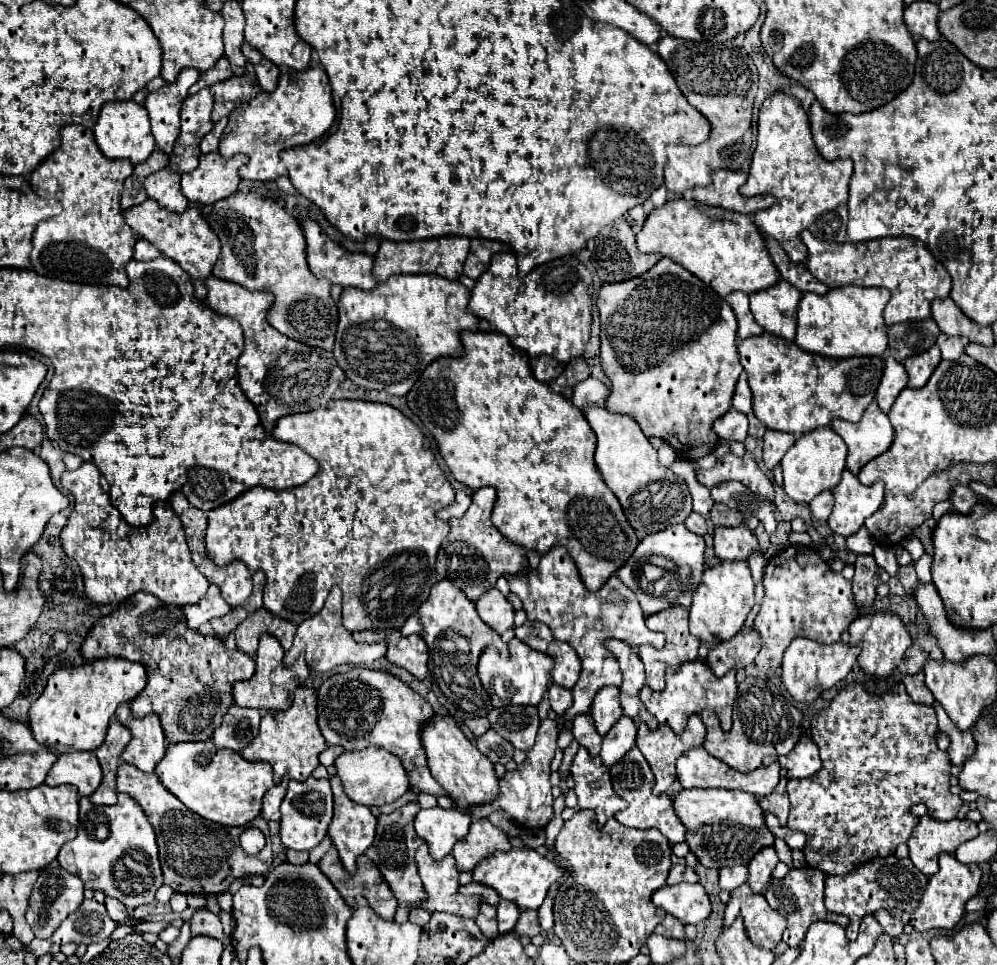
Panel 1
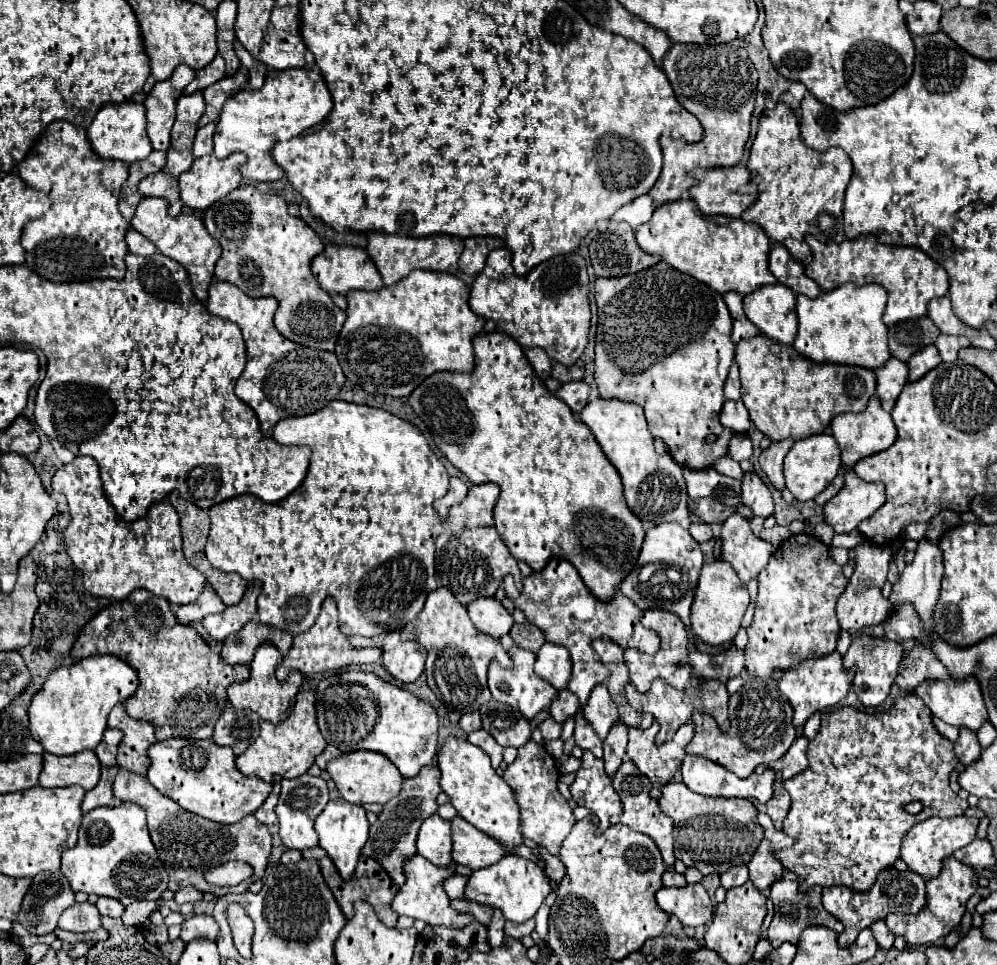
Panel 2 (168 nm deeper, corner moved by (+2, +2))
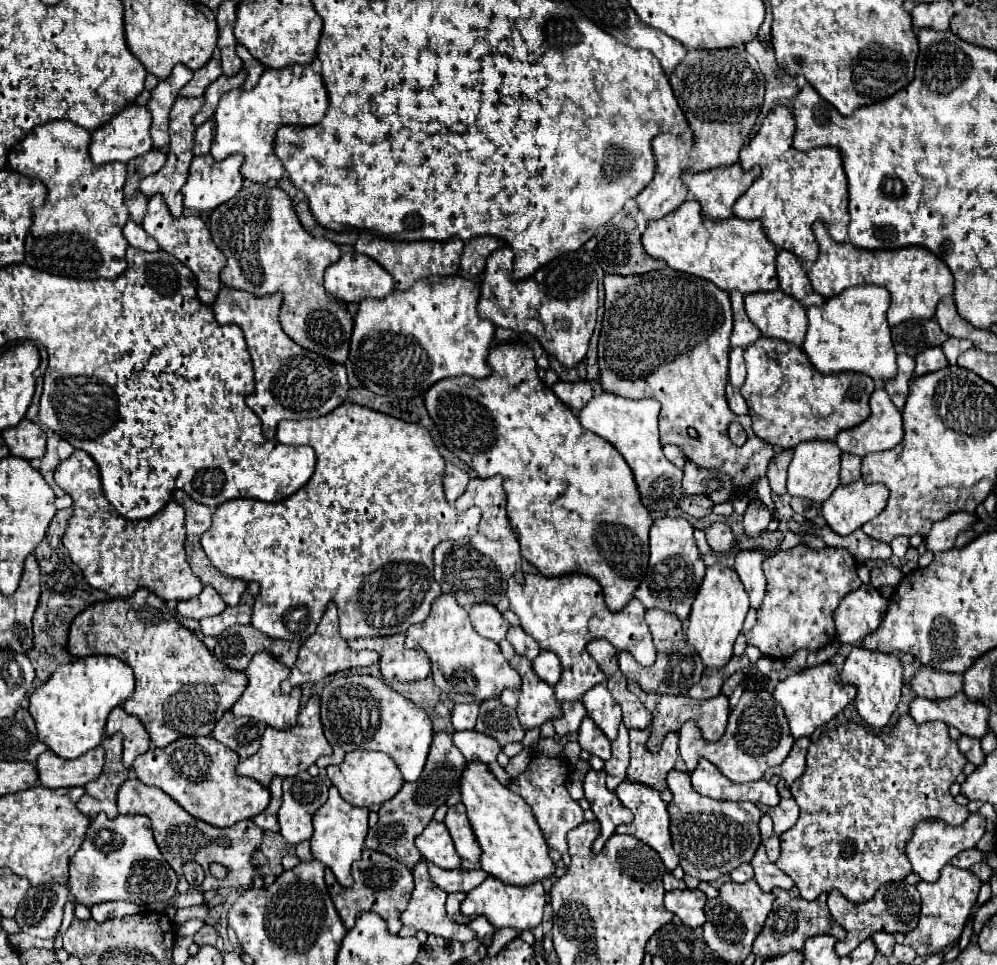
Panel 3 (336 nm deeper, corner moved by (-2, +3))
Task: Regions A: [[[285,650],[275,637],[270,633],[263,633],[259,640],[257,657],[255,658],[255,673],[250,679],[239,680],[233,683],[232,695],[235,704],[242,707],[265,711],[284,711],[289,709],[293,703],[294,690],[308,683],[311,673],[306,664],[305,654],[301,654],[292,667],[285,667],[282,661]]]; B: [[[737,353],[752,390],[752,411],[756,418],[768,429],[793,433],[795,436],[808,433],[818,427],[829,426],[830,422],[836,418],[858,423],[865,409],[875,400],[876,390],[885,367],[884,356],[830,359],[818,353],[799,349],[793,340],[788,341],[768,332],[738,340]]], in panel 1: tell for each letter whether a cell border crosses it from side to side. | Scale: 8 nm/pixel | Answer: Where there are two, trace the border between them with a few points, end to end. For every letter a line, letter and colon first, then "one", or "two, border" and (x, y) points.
A: one
B: one

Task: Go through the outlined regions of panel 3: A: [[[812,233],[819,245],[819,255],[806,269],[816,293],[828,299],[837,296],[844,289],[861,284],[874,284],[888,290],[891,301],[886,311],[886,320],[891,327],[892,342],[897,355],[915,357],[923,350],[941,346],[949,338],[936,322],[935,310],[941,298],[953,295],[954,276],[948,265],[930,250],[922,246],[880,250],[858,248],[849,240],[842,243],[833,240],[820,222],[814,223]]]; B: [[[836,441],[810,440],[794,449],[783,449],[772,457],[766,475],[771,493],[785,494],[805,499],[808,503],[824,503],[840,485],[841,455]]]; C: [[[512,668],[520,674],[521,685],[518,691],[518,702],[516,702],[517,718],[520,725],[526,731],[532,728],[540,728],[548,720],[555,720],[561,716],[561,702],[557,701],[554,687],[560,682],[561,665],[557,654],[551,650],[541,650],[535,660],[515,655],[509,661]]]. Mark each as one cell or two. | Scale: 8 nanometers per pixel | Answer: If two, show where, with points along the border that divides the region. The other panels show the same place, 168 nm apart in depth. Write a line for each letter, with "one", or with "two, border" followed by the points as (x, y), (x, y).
A: two, border (934, 319), (912, 318), (891, 327)
B: two, border (793, 449), (786, 470), (787, 491)
C: two, border (531, 660), (530, 665), (533, 671), (553, 687)

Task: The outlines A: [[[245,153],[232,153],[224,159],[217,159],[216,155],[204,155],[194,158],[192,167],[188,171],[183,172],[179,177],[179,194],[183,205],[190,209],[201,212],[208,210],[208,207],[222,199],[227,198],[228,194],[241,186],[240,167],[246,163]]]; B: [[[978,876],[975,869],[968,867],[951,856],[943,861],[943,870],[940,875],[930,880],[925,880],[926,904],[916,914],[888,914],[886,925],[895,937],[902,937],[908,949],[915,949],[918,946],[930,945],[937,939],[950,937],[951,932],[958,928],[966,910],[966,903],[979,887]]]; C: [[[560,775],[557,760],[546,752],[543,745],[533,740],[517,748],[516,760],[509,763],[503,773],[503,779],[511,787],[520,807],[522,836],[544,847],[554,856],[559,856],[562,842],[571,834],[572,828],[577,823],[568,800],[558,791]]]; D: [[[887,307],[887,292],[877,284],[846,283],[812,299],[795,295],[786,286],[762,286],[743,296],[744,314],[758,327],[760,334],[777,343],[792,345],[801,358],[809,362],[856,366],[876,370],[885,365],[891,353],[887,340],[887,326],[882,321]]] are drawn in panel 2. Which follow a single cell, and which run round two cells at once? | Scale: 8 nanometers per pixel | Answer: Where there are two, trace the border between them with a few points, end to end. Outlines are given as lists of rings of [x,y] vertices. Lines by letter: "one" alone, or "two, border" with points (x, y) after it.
A: one
B: one
C: one
D: two, border (797, 296), (795, 305), (797, 330), (791, 344)

